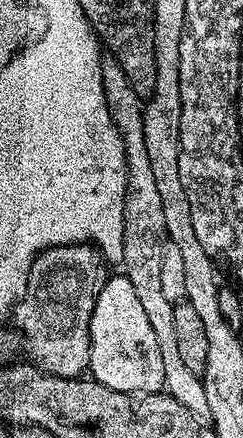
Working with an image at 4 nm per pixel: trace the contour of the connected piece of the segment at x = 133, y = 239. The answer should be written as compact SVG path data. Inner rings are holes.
M110 56L100 59L102 68L102 88L106 92L106 104L110 116L120 133L120 139L124 142L124 235L122 236L122 274L130 280L134 287L134 293L138 296L138 304L146 312L146 320L150 320L150 328L154 328L154 337L158 340L158 349L162 352L162 372L164 373L164 390L178 404L186 407L192 415L205 420L211 419L210 404L206 401L206 388L201 375L190 372L186 363L182 361L178 352L178 344L174 333L174 303L166 300L162 292L161 265L162 248L169 241L168 229L166 228L166 215L162 212L162 199L158 193L158 183L154 181L154 171L150 168L150 155L146 153L146 140L142 132L144 123L144 108L142 99L130 88L130 80L126 80L126 72L118 68L118 64Z

